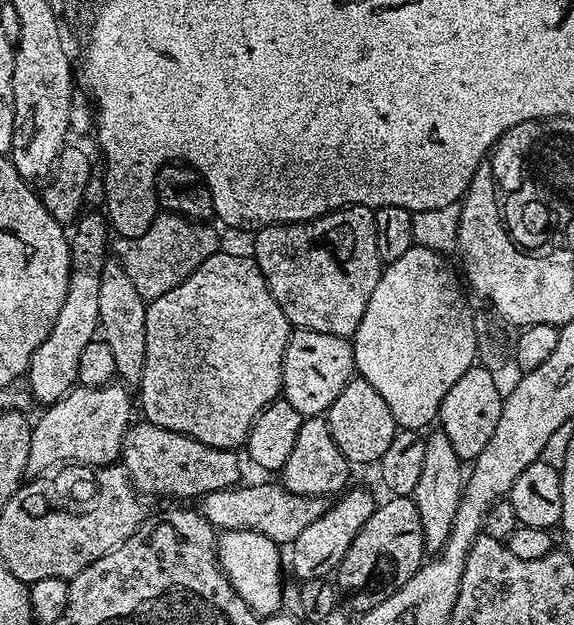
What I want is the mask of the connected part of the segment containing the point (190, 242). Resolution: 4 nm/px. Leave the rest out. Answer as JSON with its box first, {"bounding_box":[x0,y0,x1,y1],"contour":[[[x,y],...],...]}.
{"bounding_box":[119,214,218,301],"contour":[[[158,214],[153,223],[137,239],[121,239],[121,255],[119,262],[127,269],[127,277],[135,281],[135,289],[146,301],[159,298],[163,293],[175,289],[207,257],[218,254],[217,235],[209,228],[210,224],[205,221],[190,221],[182,215]]]}

